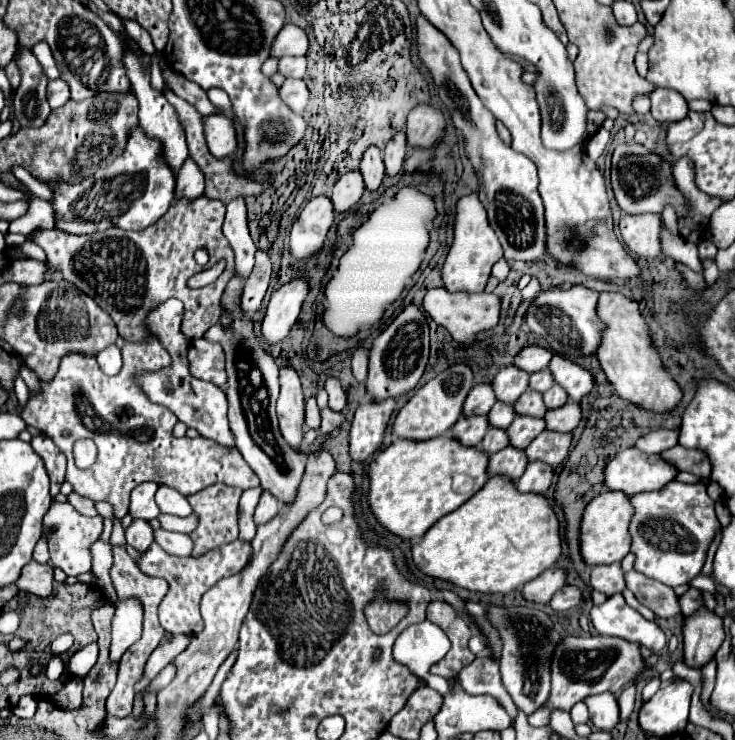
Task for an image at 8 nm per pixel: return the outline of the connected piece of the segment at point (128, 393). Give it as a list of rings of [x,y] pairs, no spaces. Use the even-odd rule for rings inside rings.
[[[66,355],[60,363],[56,377],[50,383],[40,383],[42,393],[32,395],[28,405],[22,409],[20,417],[30,427],[36,427],[42,433],[46,433],[48,437],[52,437],[54,445],[60,447],[60,451],[66,455],[66,459],[68,459],[66,481],[74,487],[76,493],[80,493],[82,497],[88,497],[92,501],[109,502],[114,509],[114,517],[122,519],[126,513],[129,513],[130,496],[128,495],[132,493],[132,489],[136,485],[140,485],[144,481],[154,481],[156,485],[166,485],[166,487],[178,489],[182,493],[188,493],[188,497],[214,485],[214,483],[224,483],[224,485],[232,485],[232,487],[240,487],[240,489],[250,489],[250,487],[260,485],[256,473],[252,473],[252,469],[248,467],[248,463],[244,461],[244,457],[240,455],[238,449],[224,449],[204,437],[196,437],[196,439],[172,437],[172,427],[178,423],[176,415],[168,407],[148,401],[148,397],[144,397],[144,391],[138,385],[134,385],[132,377],[134,377],[132,367],[128,369],[124,365],[124,369],[118,375],[108,377],[100,371],[94,357]],[[64,431],[70,431],[70,437],[64,437]],[[82,437],[90,437],[98,447],[98,457],[90,469],[78,469],[74,463],[74,457],[72,457],[72,445],[74,445],[74,441],[78,441]]]

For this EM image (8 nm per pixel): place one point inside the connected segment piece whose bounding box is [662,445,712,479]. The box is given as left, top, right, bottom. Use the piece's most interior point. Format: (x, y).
(694, 462)

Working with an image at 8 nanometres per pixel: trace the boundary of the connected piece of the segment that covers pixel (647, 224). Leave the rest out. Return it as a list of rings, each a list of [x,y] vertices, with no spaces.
[[[624,215],[620,219],[620,233],[630,251],[638,257],[658,257],[662,253],[660,215]]]

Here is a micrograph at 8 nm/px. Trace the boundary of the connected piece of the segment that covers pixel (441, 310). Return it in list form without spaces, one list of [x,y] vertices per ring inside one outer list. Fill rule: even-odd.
[[[430,289],[424,297],[426,313],[442,325],[458,345],[472,345],[476,335],[490,331],[500,321],[500,297],[494,293],[450,293],[446,289]]]

